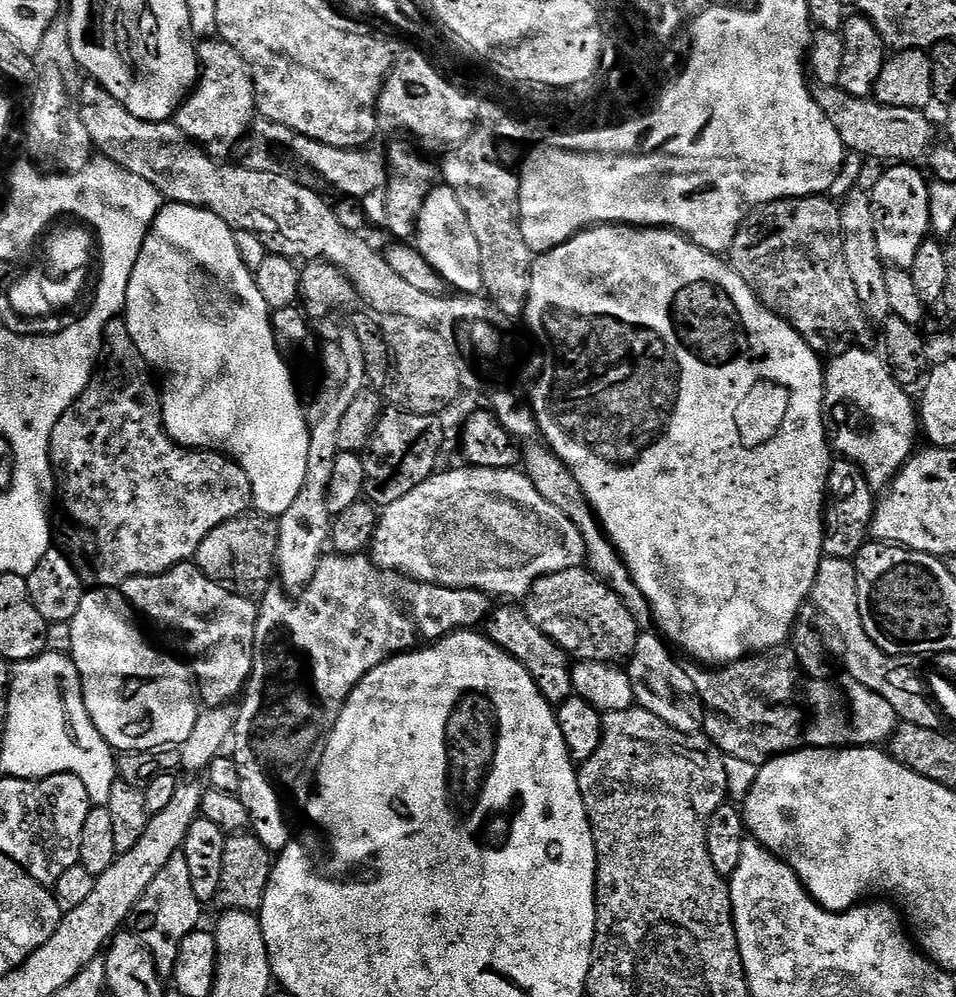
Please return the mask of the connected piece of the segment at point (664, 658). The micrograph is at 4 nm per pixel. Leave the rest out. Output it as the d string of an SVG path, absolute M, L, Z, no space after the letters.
M648 630L641 631L632 659L627 661L626 671L634 690L634 701L639 707L650 710L650 714L658 714L666 726L682 734L699 733L704 727L702 698L690 678L688 668L672 657L671 650L667 648L669 645L661 640Z

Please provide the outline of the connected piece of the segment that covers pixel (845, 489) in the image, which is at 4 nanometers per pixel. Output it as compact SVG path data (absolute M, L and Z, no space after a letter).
M836 458L832 461L832 469L828 475L828 495L824 509L824 554L830 558L842 558L855 561L857 554L864 544L869 543L872 530L872 516L876 512L877 497L872 497L874 491L866 473L856 463L845 458Z

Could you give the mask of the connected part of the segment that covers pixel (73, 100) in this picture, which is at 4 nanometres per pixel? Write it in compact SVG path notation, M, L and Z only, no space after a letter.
M58 14L50 22L38 50L31 53L34 74L30 81L32 105L28 108L28 152L37 165L45 164L56 174L80 172L94 159L94 149L86 122L80 113L82 69L70 46L70 26L67 15Z

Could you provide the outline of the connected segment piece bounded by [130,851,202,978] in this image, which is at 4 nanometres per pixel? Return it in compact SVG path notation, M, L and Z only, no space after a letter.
M183 851L176 852L174 858L170 858L170 862L162 866L162 871L155 876L154 882L146 886L146 894L138 898L130 917L130 931L142 938L146 950L150 950L150 954L156 959L161 976L168 978L175 973L182 942L201 927L200 911L202 905L198 898L194 898L186 858Z

